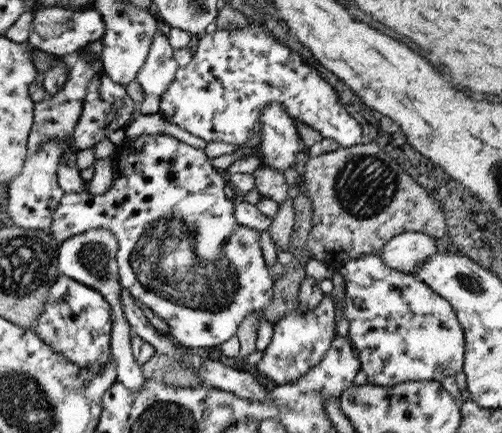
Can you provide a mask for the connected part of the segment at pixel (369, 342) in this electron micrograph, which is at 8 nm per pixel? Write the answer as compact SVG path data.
M380 251L378 253L368 253L347 260L337 270L343 276L344 280L345 293L342 301L343 313L346 320L348 320L347 335L351 338L351 343L353 344L353 348L357 351L357 357L359 358L359 370L364 372L367 383L383 387L418 380L441 382L448 376L454 376L463 367L463 344L465 343L465 338L452 305L448 303L445 298L442 298L438 293L435 293L430 287L426 286L426 284L416 278L416 276L407 275L406 273L398 272L398 270L385 267L381 261L379 253Z

